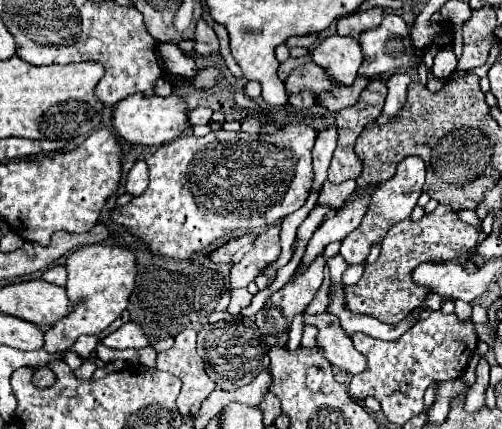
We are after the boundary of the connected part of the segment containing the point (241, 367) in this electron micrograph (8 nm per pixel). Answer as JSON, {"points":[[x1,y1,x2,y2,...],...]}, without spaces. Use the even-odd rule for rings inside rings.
{"points":[[219,321,213,325,205,325,197,335,197,353,205,361,205,371,211,381,215,381,221,389,235,391,247,383,251,383,261,371,269,367,269,347,263,343,255,321]]}

